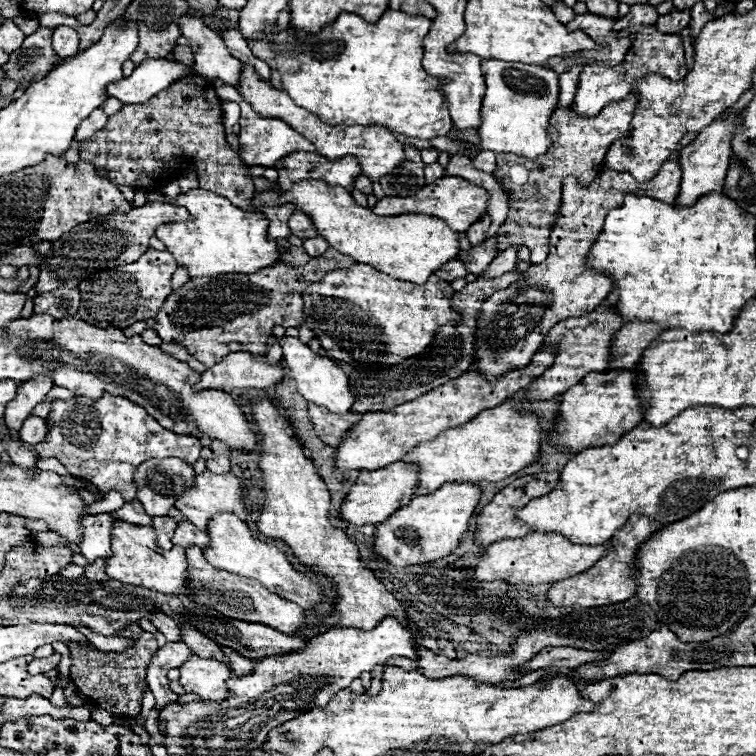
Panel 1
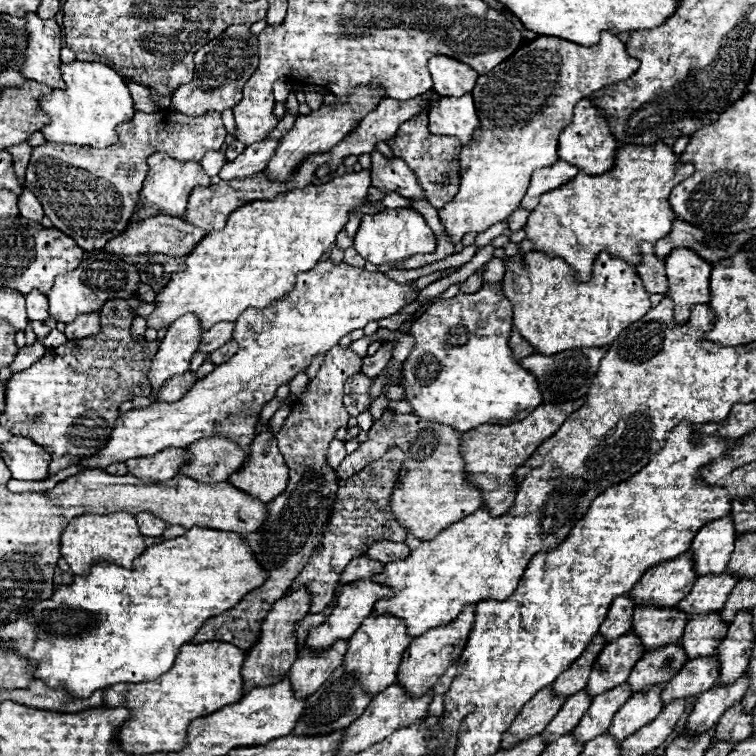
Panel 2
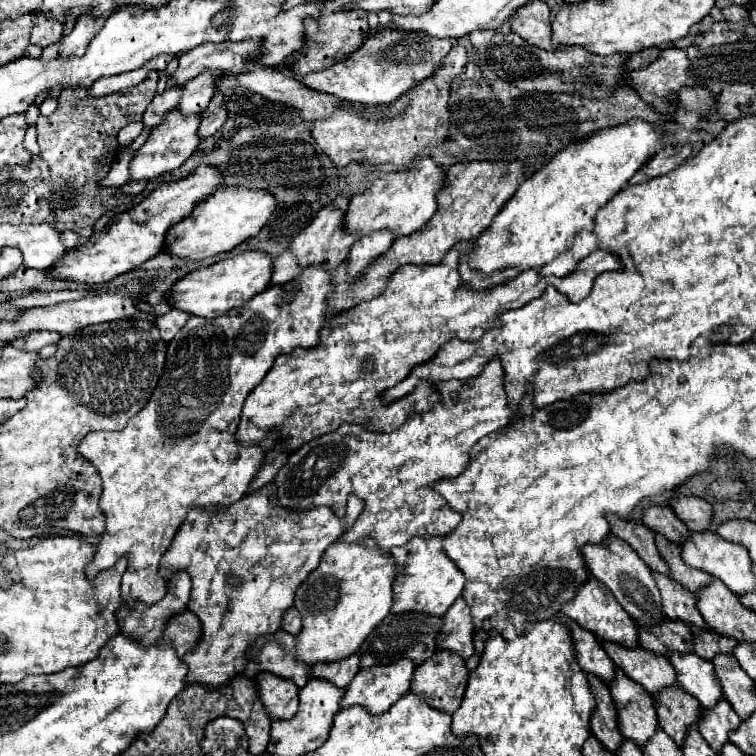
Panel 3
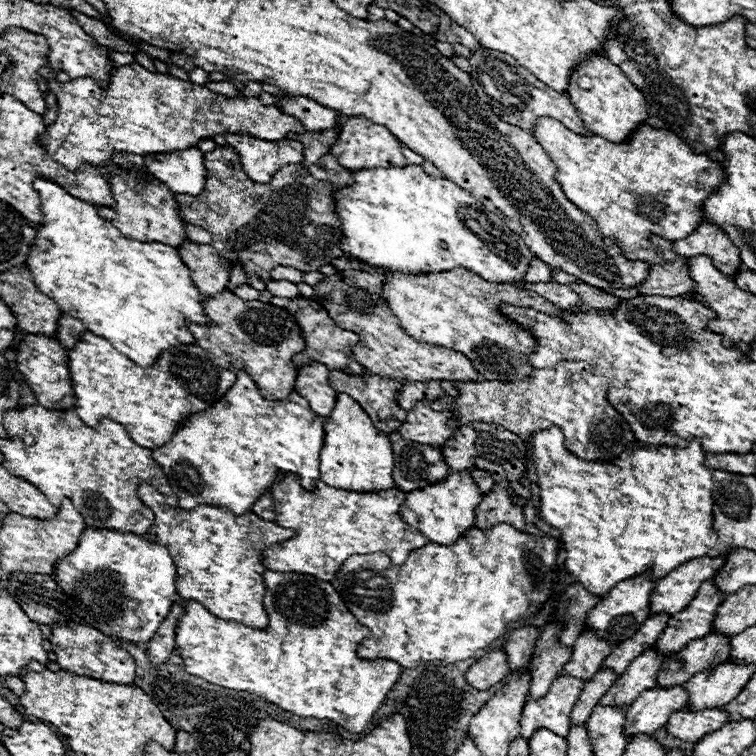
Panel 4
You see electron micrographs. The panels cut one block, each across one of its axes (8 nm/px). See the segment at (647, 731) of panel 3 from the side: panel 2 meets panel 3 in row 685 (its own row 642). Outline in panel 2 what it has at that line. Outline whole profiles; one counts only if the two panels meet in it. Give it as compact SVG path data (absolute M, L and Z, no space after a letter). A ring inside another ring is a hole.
M626 634L622 636L622 640L612 640L604 646L592 666L588 684L584 688L588 696L598 696L628 680L634 664L644 654L642 644L638 642L640 640L636 640L634 634Z

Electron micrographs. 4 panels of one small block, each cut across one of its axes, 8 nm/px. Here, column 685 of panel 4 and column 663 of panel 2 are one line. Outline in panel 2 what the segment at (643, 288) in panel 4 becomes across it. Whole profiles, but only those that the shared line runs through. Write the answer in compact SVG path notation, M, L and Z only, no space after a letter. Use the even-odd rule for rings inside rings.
M642 242L642 264L636 266L636 272L640 274L644 288L648 294L666 294L668 292L668 278L664 272L664 258L654 256L654 244Z

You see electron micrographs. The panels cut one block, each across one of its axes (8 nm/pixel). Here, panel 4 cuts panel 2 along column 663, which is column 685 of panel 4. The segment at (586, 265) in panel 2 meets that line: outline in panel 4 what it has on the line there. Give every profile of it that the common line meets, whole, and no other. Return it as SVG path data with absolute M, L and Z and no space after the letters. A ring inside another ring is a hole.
M540 118L534 130L534 138L542 144L542 148L558 166L556 180L560 182L568 200L590 214L596 220L600 232L612 238L622 248L622 254L628 260L662 264L660 252L654 244L650 244L648 236L654 234L668 240L682 240L692 230L696 230L700 222L704 222L704 200L708 198L708 194L716 192L718 184L726 176L720 162L714 162L704 154L694 154L690 146L684 140L676 138L672 132L656 130L648 124L642 124L626 144L614 144L600 136L578 136L558 120Z

